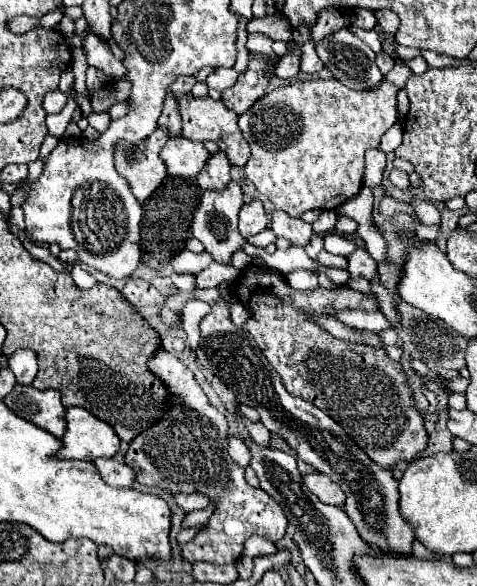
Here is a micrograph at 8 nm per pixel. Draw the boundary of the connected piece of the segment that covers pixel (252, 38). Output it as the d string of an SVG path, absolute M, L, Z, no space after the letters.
M259 33L257 35L249 35L249 39L245 43L249 55L263 55L265 61L275 67L279 63L279 55L273 53L271 45L273 45L273 39L269 39L265 35L259 35Z

